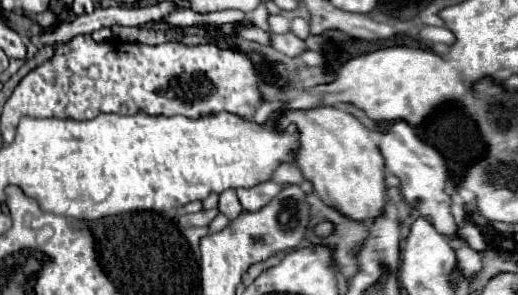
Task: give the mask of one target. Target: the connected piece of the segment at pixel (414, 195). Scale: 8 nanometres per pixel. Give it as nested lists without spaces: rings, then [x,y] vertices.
[[[395,121],[387,133],[381,133],[381,153],[385,157],[387,171],[401,179],[401,193],[403,193],[405,201],[413,209],[417,209],[423,217],[427,217],[433,223],[433,227],[447,239],[451,249],[455,251],[457,271],[461,271],[467,279],[477,277],[483,269],[483,263],[481,263],[479,253],[463,237],[457,235],[457,223],[451,213],[451,197],[445,191],[445,187],[449,183],[449,169],[447,169],[443,155],[439,151],[435,151],[431,145],[423,143],[415,135],[413,127],[405,121]]]

